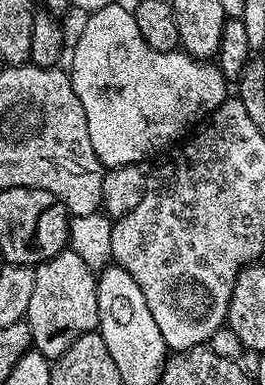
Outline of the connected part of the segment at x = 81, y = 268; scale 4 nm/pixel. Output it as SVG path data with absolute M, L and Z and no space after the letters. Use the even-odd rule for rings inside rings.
M68 249L36 264L33 272L35 286L31 292L31 305L27 305L24 322L29 324L29 332L33 338L32 350L43 353L43 357L52 361L67 353L67 349L71 349L71 344L79 341L83 333L97 331L97 275L75 252Z

